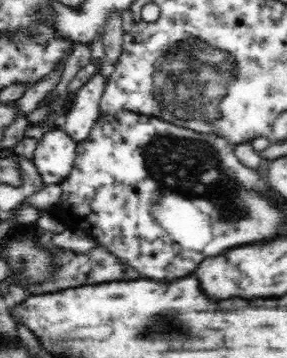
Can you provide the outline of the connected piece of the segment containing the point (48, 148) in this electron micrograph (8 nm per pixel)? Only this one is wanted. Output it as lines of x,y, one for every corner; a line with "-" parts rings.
62,127
47,130
38,139
32,162
45,185
61,184
69,175
76,156
77,142

